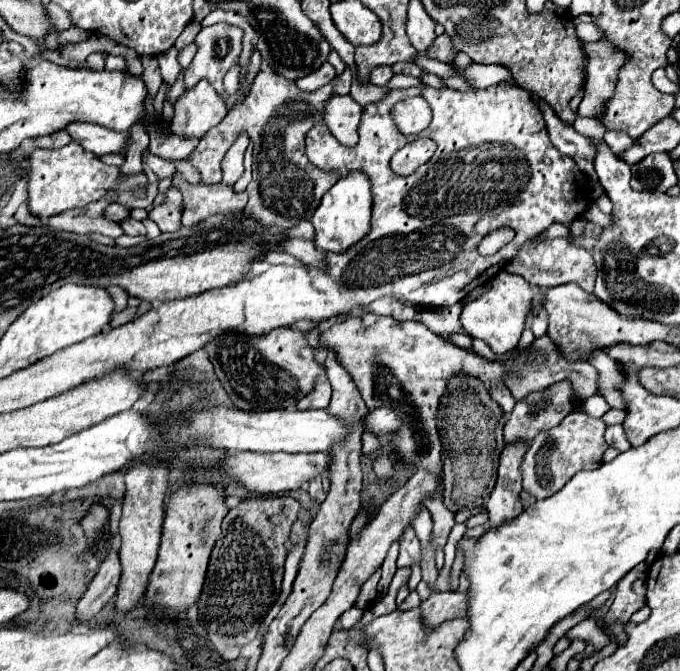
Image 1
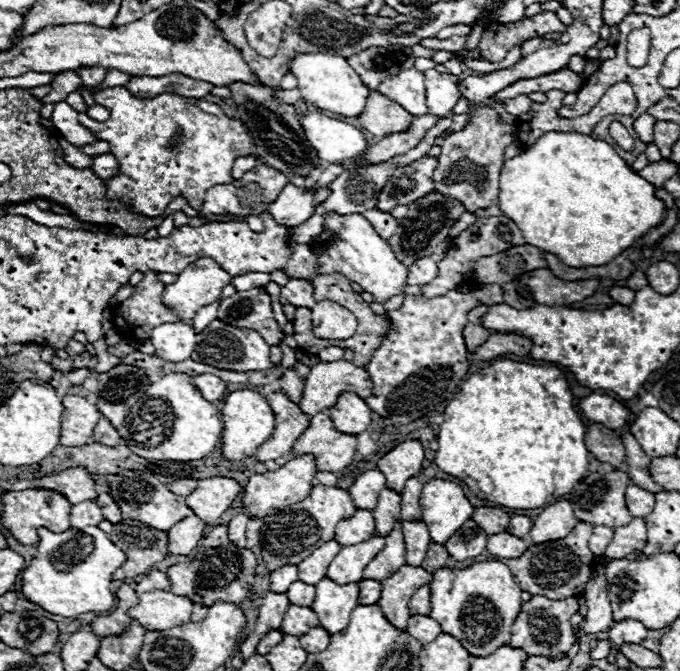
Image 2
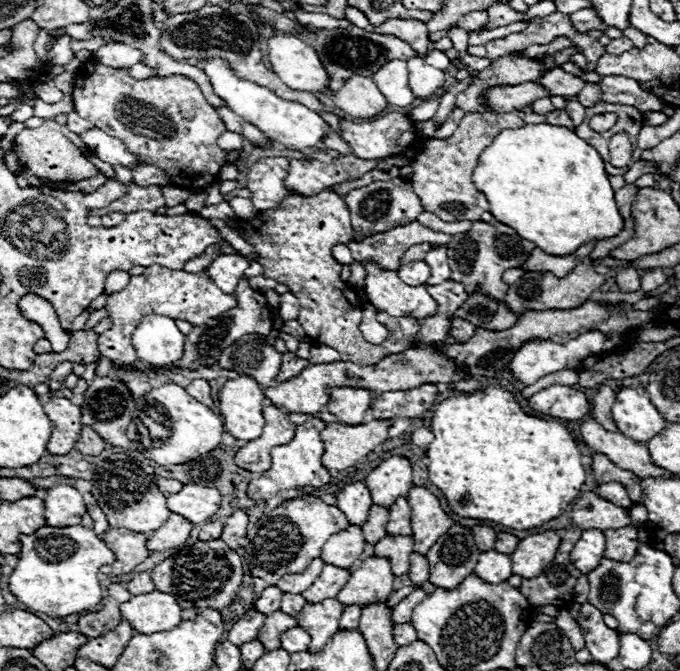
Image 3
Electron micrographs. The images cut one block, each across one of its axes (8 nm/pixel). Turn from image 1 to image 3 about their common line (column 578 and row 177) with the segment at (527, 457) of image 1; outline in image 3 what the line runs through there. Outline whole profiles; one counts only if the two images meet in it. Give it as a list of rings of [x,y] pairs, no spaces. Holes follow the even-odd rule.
[[[468,112],[458,130],[444,140],[430,140],[426,142],[426,146],[422,148],[422,152],[416,156],[414,164],[412,164],[412,186],[418,194],[418,198],[422,200],[424,210],[434,212],[440,220],[444,222],[458,222],[458,220],[480,220],[482,212],[488,212],[488,202],[484,198],[484,194],[480,194],[472,182],[472,172],[476,168],[478,156],[480,152],[492,144],[492,140],[496,138],[496,134],[500,134],[500,130],[506,128],[520,128],[524,126],[524,120],[512,112],[508,114],[474,114]]]

